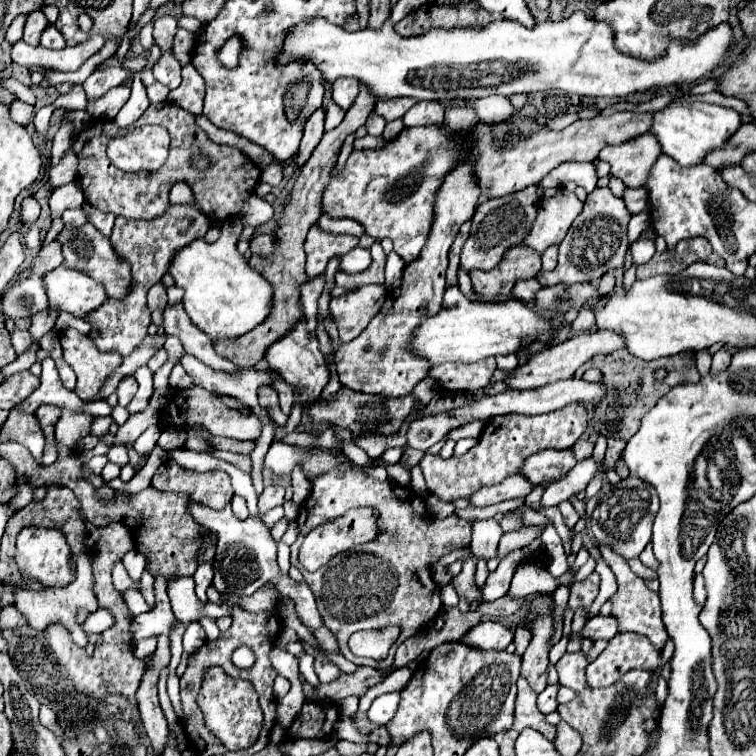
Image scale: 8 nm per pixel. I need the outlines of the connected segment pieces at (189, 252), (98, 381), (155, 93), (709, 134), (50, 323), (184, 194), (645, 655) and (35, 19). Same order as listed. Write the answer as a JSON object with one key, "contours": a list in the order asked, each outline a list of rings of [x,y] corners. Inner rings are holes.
{"contours":[[[[238,217],[226,221],[216,243],[208,245],[204,239],[192,241],[186,245],[186,249],[176,253],[170,267],[170,275],[174,277],[176,287],[186,291],[182,303],[190,321],[200,331],[204,331],[212,343],[220,339],[236,339],[248,333],[266,321],[272,309],[272,285],[256,269],[252,269],[246,257],[236,249],[236,241],[242,229],[244,225]]],[[[64,329],[58,333],[64,359],[74,369],[78,383],[74,393],[80,399],[94,397],[104,385],[106,377],[118,369],[122,357],[118,353],[102,353],[88,335],[82,335],[76,329]]],[[[155,82],[153,85],[147,88],[147,95],[150,104],[164,103],[167,100],[169,91],[170,90],[165,85]]],[[[672,101],[664,109],[658,109],[652,113],[654,123],[650,127],[650,133],[656,135],[662,153],[672,157],[684,167],[692,167],[704,161],[704,155],[710,149],[716,149],[726,143],[726,139],[740,127],[740,113],[734,109],[700,103],[700,101]]],[[[46,309],[42,313],[38,313],[38,317],[32,317],[32,327],[30,327],[30,335],[38,341],[42,335],[46,335],[48,331],[54,329],[54,321],[58,317],[58,311],[54,309]]],[[[174,185],[172,193],[170,193],[170,203],[174,205],[182,205],[182,203],[190,203],[196,207],[196,201],[194,201],[194,195],[190,191],[188,185]]],[[[620,633],[608,641],[602,655],[588,665],[588,685],[606,687],[618,681],[630,669],[650,669],[660,665],[660,653],[638,633]]],[[[34,11],[28,15],[28,21],[26,21],[26,27],[24,27],[24,41],[28,45],[40,45],[40,35],[42,31],[48,27],[48,19],[42,11]]]]}

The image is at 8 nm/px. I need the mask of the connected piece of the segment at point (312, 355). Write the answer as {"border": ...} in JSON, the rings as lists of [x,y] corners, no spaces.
{"border":[[[304,319],[294,327],[294,333],[288,333],[286,337],[282,337],[282,341],[276,341],[274,345],[270,345],[270,349],[266,351],[266,361],[268,361],[270,367],[274,367],[276,371],[282,373],[284,381],[294,389],[294,395],[296,395],[296,399],[292,403],[292,413],[290,413],[286,425],[276,428],[274,440],[282,441],[286,434],[295,432],[297,425],[301,421],[302,411],[304,411],[302,405],[318,401],[322,389],[330,381],[330,371],[328,371],[328,365],[324,361],[324,355],[318,349],[318,339],[308,337]]]}

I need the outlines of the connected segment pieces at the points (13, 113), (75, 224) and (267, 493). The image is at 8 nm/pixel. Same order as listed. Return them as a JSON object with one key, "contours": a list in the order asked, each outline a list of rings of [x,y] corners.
{"contours":[[[[14,101],[14,103],[10,105],[10,117],[12,117],[12,121],[16,121],[18,125],[26,125],[26,123],[30,121],[32,113],[34,113],[34,107],[32,107],[32,105],[26,105],[26,103],[22,103],[22,101]]],[[[78,207],[78,209],[68,209],[68,211],[64,211],[62,219],[64,219],[64,225],[70,227],[70,229],[80,229],[82,225],[88,223],[88,215],[86,215],[80,207]]],[[[272,485],[272,487],[266,487],[264,493],[260,495],[258,499],[258,507],[260,507],[260,513],[268,513],[272,507],[278,507],[284,503],[284,487],[280,485]]]]}

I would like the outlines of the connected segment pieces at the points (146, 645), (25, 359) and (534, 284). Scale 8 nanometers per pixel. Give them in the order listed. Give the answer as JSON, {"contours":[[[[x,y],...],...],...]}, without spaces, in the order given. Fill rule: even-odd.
{"contours":[[[[148,637],[148,639],[136,641],[136,645],[134,645],[134,655],[138,659],[142,659],[142,655],[150,655],[154,651],[156,651],[156,637]]],[[[32,347],[32,349],[28,349],[26,353],[22,353],[22,355],[18,357],[18,361],[14,361],[14,365],[6,365],[6,369],[2,369],[2,373],[4,373],[6,377],[10,377],[12,373],[18,373],[18,371],[22,371],[22,369],[30,369],[34,363],[36,363],[36,351],[34,351],[34,347]]],[[[536,278],[520,280],[515,284],[512,293],[514,297],[530,302],[534,299],[534,295],[538,292],[540,287],[542,287],[542,285]]]]}

